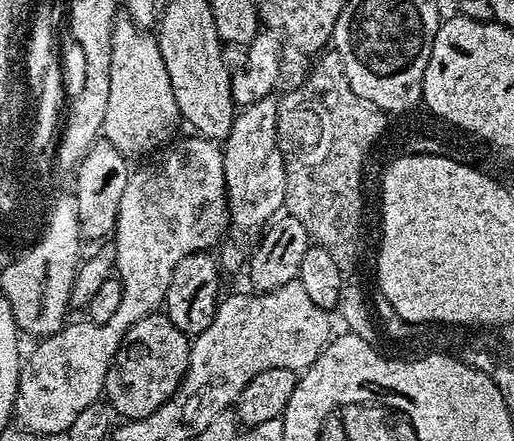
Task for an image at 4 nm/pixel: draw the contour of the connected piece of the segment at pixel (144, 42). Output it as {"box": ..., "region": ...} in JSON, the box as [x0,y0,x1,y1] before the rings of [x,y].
{"box":[101,18,181,158],"region":[[[132,18],[118,19],[113,25],[107,118],[101,127],[104,139],[126,158],[148,157],[174,139],[173,131],[180,120],[181,111],[175,102],[175,90],[171,90],[171,78],[167,78],[167,66],[163,66],[156,35],[142,30]]]}

